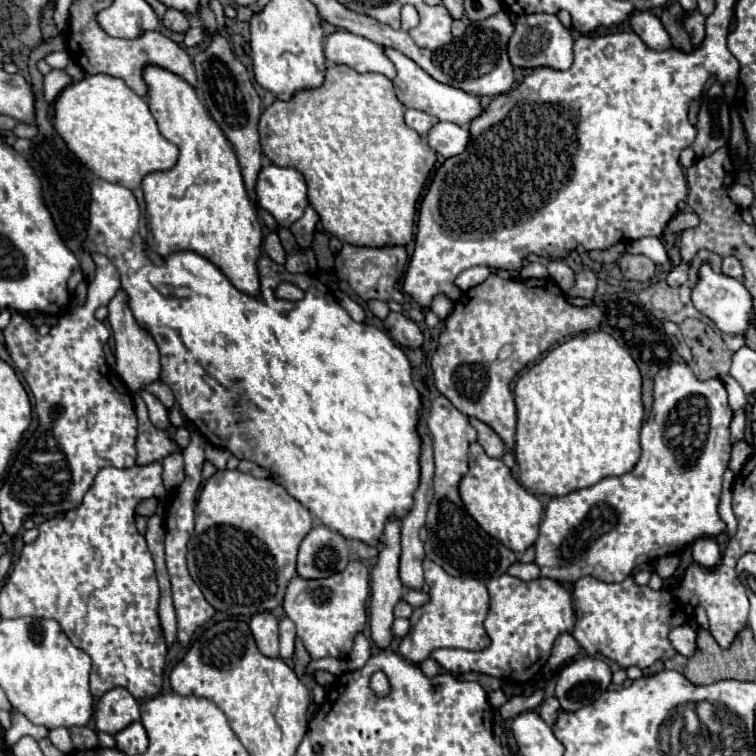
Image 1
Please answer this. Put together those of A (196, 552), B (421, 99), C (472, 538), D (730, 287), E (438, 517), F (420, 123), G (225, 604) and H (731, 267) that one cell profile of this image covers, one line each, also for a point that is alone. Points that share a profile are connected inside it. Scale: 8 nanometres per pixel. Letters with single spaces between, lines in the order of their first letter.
A G
B
C E
D
F
H

